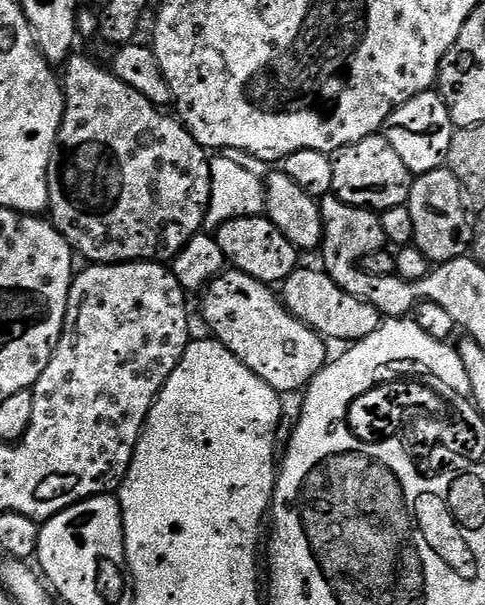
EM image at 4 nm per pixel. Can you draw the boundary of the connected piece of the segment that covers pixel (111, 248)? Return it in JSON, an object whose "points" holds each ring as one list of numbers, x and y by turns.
{"points":[[72,54,65,64,67,72,61,75,63,89,63,123,59,127,59,142,55,148,55,158,51,168,47,170,49,185,49,219,71,244,80,251,92,264,97,263,148,263,166,264,174,260,176,255,189,245,189,241,204,230,207,221,207,210,211,204,211,159,208,148,205,148,191,136,191,132,183,126,174,114,166,115,166,110,150,103,137,89,129,89,125,81,112,75,106,66,98,67,87,55]]}

